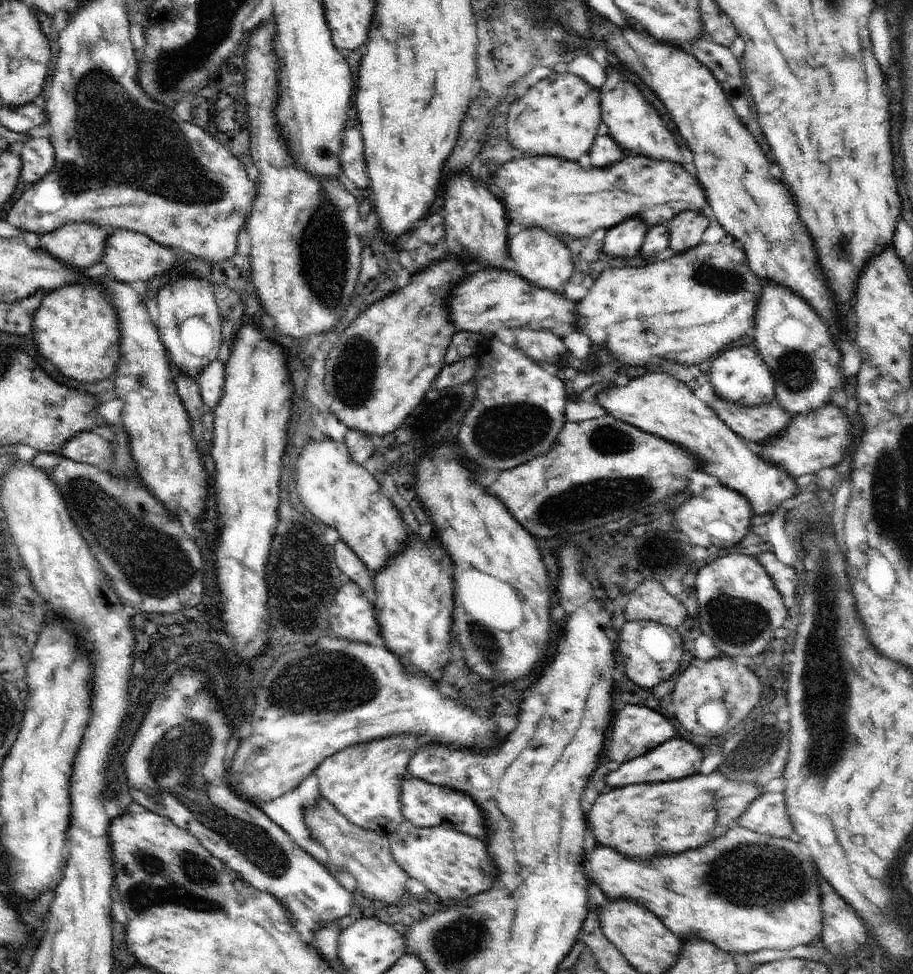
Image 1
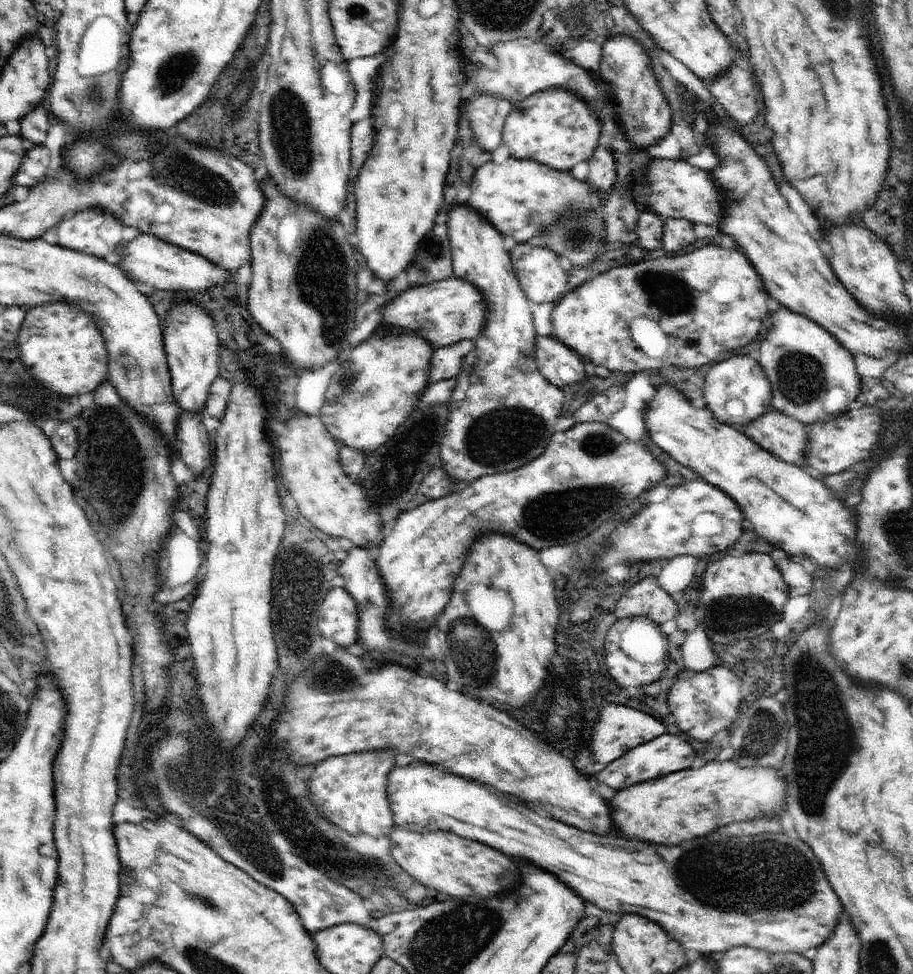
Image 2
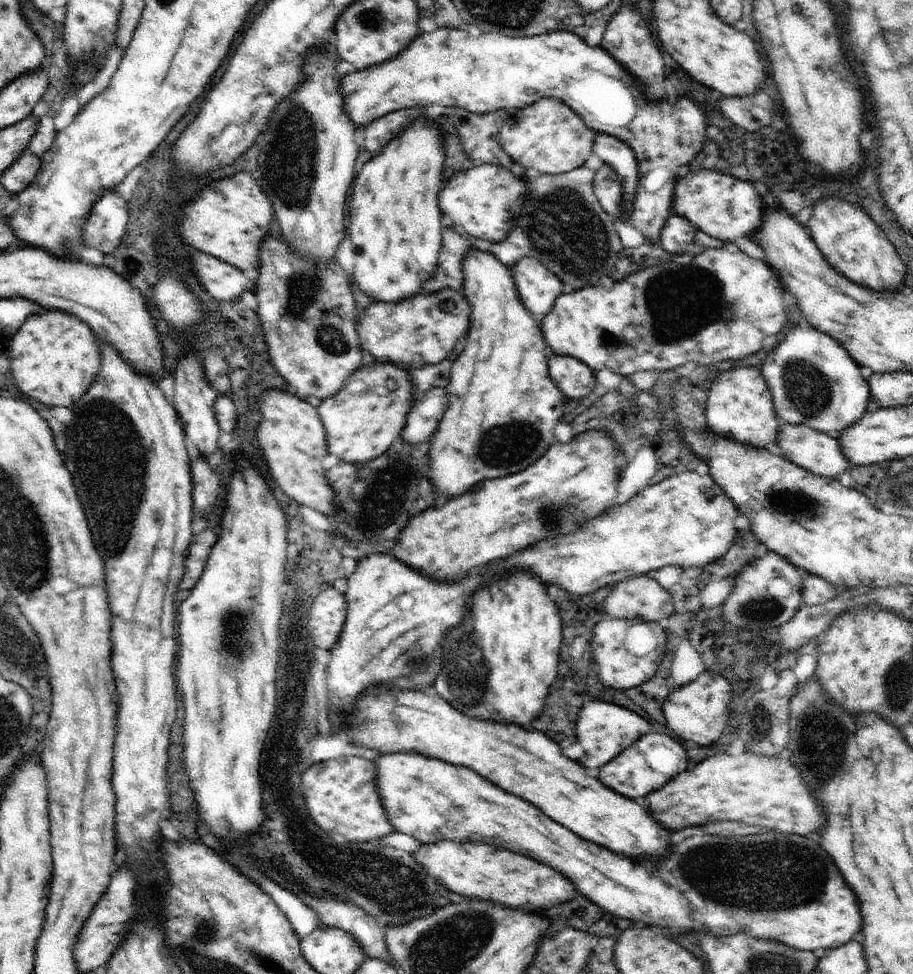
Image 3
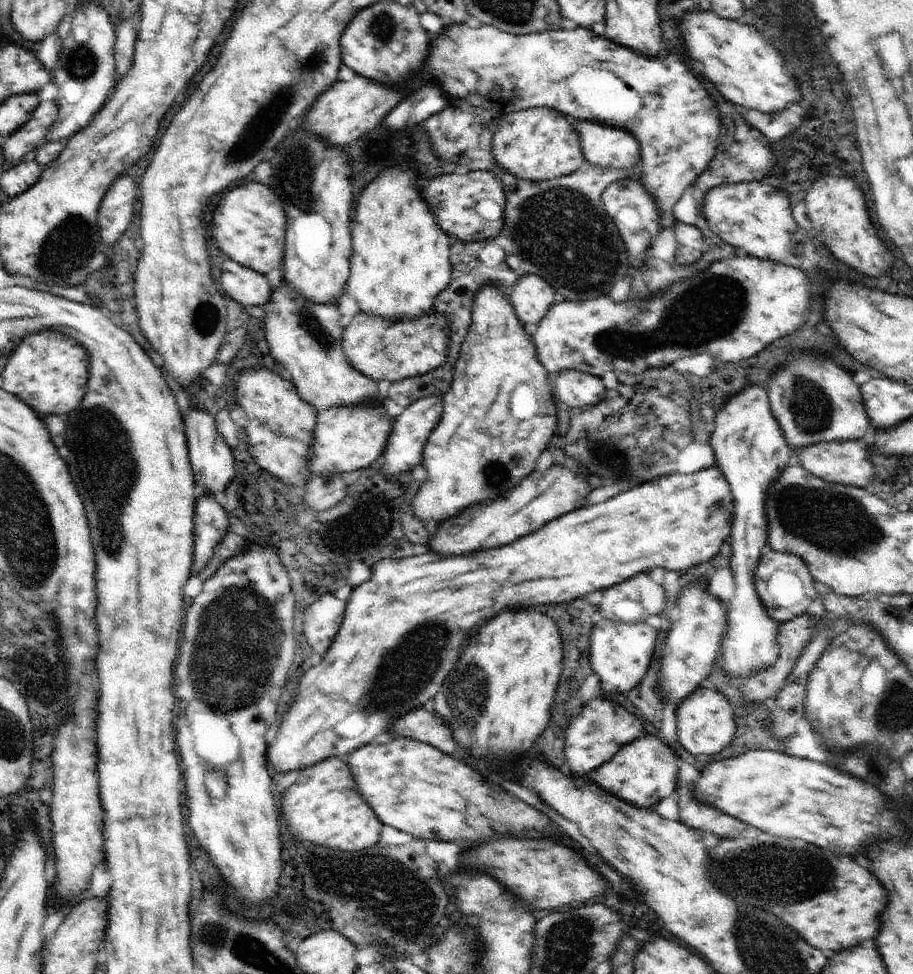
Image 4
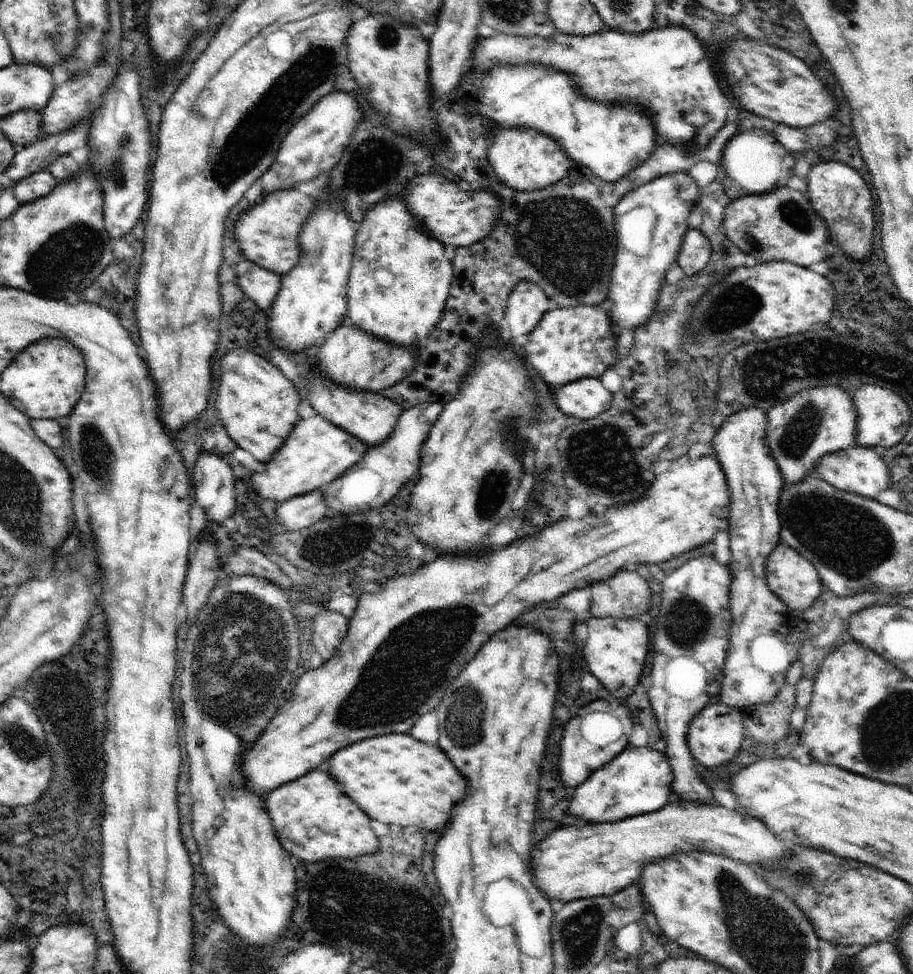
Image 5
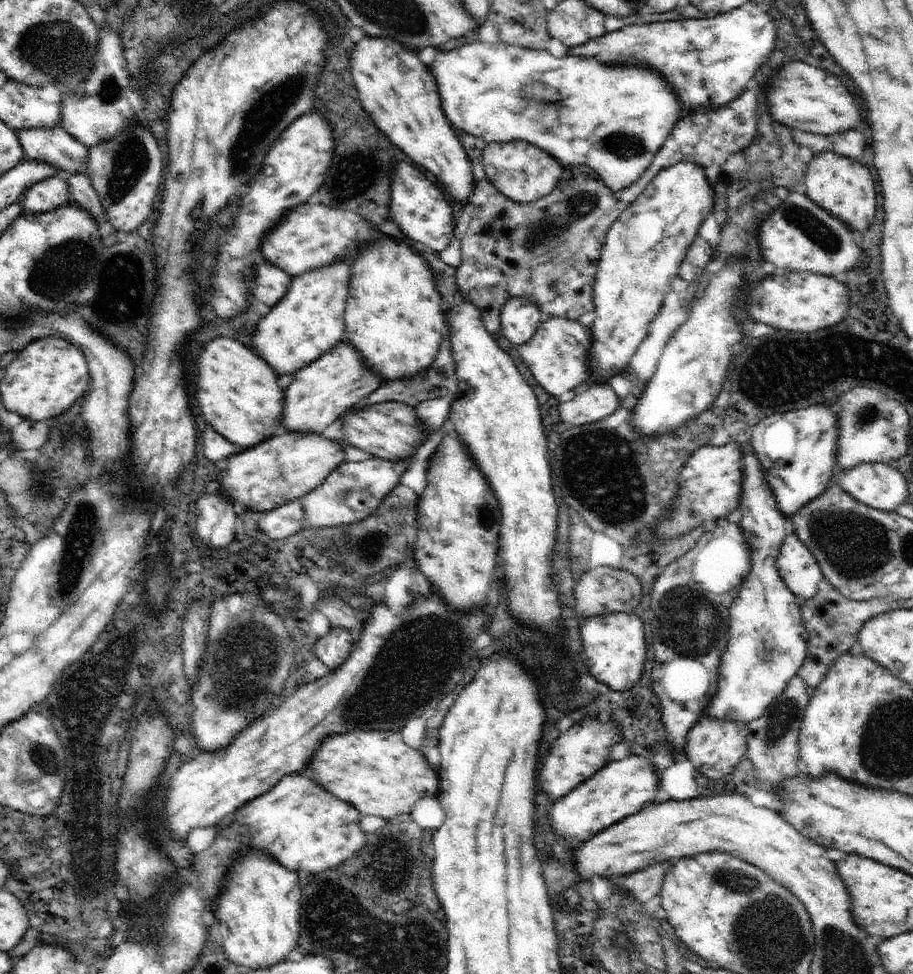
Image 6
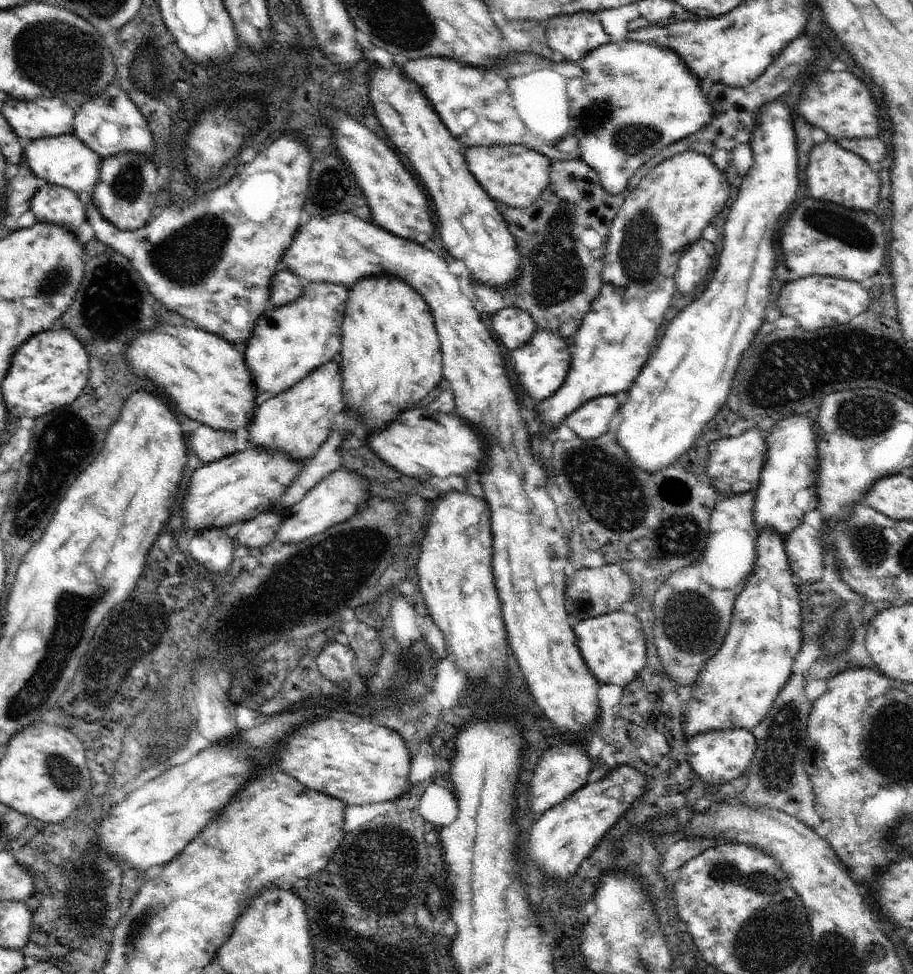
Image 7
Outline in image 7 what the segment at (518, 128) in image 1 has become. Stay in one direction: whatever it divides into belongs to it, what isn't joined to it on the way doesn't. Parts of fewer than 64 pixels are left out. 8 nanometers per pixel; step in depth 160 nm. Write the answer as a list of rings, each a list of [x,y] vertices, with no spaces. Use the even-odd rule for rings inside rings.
[[[524,145],[474,146],[474,148],[468,147],[464,153],[468,168],[485,191],[494,200],[505,205],[518,208],[529,207],[542,196],[550,184],[553,161],[530,147]]]

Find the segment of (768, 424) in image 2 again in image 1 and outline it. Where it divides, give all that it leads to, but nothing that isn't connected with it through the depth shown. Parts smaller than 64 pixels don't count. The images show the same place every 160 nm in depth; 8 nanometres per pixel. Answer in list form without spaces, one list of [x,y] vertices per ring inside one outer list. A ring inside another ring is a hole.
[[[714,394],[708,405],[735,433],[762,444],[780,433],[785,434],[792,415],[772,402],[760,406],[742,406]]]

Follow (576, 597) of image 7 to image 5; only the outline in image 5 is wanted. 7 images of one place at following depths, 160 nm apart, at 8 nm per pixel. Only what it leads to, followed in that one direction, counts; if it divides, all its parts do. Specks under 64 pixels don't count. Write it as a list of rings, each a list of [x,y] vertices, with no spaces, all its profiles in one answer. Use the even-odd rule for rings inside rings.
[[[618,572],[614,578],[602,584],[590,586],[592,590],[592,602],[589,611],[592,617],[614,617],[617,619],[640,619],[651,606],[652,591],[647,580],[644,580],[638,572]]]

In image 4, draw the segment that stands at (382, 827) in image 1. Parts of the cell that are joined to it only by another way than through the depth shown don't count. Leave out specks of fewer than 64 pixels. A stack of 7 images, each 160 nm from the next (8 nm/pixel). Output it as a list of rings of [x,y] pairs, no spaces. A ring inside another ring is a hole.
[[[330,757],[299,770],[296,782],[282,798],[282,812],[296,838],[331,849],[362,850],[373,847],[380,838],[383,822],[361,797],[348,763],[342,757]]]

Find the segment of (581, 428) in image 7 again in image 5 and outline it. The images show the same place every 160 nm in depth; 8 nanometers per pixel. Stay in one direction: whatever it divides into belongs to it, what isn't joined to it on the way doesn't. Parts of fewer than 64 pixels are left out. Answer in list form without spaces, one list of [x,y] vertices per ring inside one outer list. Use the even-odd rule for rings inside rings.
[[[579,378],[553,391],[559,409],[581,420],[594,418],[612,406],[614,395],[602,384],[601,378]]]

